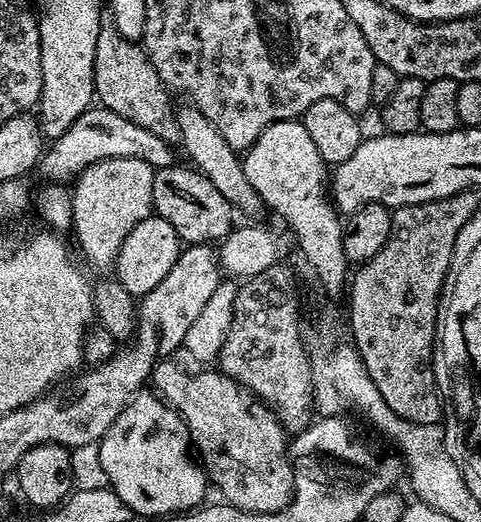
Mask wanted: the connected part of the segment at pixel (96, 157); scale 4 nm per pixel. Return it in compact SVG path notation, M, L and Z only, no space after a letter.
M92 105L87 108L61 137L57 137L42 152L41 171L51 181L74 180L89 165L102 159L112 159L118 155L134 155L156 169L169 167L176 162L172 144L165 142L157 133L149 133L149 129L141 129L141 125L133 125L133 121L125 121L121 113L113 113L108 107Z

